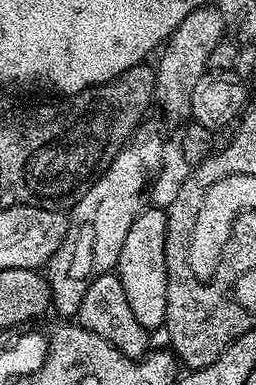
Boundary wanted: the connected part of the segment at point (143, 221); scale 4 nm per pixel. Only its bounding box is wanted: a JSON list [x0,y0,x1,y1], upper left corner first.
[115,207,167,330]

